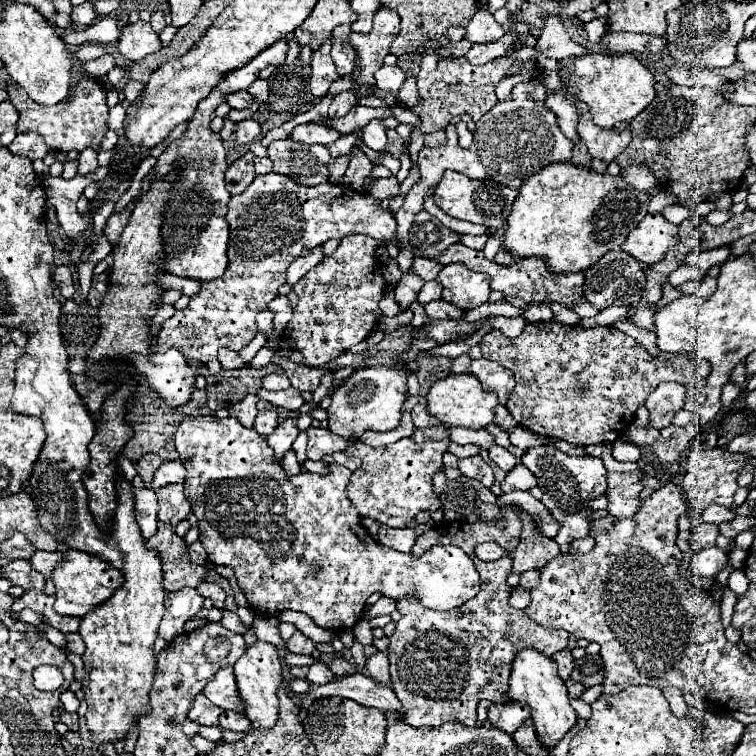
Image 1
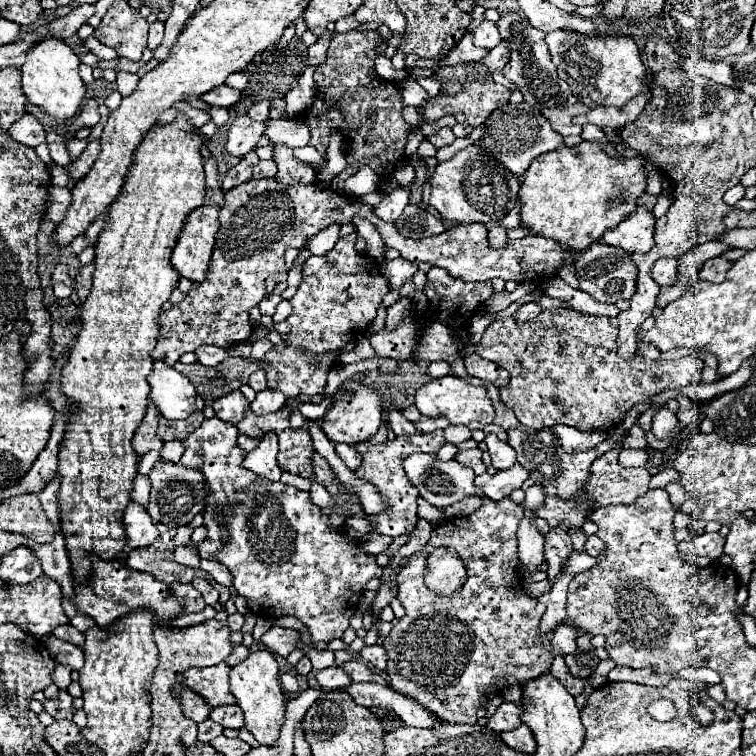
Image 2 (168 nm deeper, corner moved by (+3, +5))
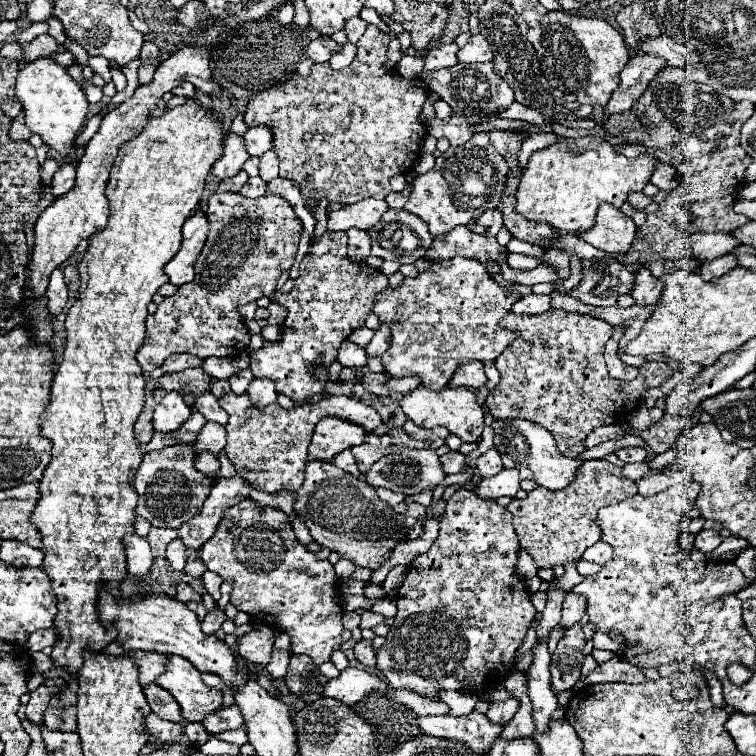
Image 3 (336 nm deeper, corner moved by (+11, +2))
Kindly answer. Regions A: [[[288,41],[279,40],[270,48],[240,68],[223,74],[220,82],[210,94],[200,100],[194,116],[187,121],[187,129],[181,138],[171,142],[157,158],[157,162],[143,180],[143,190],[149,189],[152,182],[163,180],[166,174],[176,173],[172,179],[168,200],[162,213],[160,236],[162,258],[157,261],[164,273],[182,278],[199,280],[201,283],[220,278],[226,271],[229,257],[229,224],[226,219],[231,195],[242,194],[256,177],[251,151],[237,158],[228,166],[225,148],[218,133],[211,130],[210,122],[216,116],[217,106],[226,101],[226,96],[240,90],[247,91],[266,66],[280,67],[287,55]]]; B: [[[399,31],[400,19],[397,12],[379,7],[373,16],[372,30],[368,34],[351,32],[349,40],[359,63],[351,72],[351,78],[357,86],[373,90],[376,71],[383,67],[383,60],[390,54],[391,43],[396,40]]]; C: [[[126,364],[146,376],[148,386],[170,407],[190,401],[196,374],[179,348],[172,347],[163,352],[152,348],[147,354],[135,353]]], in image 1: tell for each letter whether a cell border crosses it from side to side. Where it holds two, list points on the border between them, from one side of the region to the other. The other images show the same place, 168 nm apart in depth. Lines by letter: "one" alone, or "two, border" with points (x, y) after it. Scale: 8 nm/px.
A: two, border (228, 166), (224, 171), (223, 178), (226, 189), (231, 194)
B: one
C: one

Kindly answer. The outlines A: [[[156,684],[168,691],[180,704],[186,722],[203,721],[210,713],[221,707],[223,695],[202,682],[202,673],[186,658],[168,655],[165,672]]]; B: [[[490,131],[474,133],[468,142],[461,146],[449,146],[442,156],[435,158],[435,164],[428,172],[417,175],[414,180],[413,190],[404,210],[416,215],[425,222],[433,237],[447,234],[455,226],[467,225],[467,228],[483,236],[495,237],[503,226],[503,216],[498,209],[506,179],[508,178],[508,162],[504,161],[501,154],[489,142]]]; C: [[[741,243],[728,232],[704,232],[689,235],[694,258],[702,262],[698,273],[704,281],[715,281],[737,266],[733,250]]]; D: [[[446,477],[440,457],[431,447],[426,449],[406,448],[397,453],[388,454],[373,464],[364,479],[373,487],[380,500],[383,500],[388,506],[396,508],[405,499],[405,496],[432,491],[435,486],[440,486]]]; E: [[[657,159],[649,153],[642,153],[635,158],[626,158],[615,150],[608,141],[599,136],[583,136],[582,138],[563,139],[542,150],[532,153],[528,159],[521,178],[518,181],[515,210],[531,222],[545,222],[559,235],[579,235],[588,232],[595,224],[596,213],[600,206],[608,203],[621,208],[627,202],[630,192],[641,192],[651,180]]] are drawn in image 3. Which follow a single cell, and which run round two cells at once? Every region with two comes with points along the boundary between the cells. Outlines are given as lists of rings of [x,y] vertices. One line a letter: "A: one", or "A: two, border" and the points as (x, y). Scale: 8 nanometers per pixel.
A: one
B: two, border (497, 209), (486, 209), (467, 225)
C: two, border (732, 253), (728, 252), (719, 257), (701, 261)
D: two, border (373, 487), (381, 486), (405, 495)
E: one

